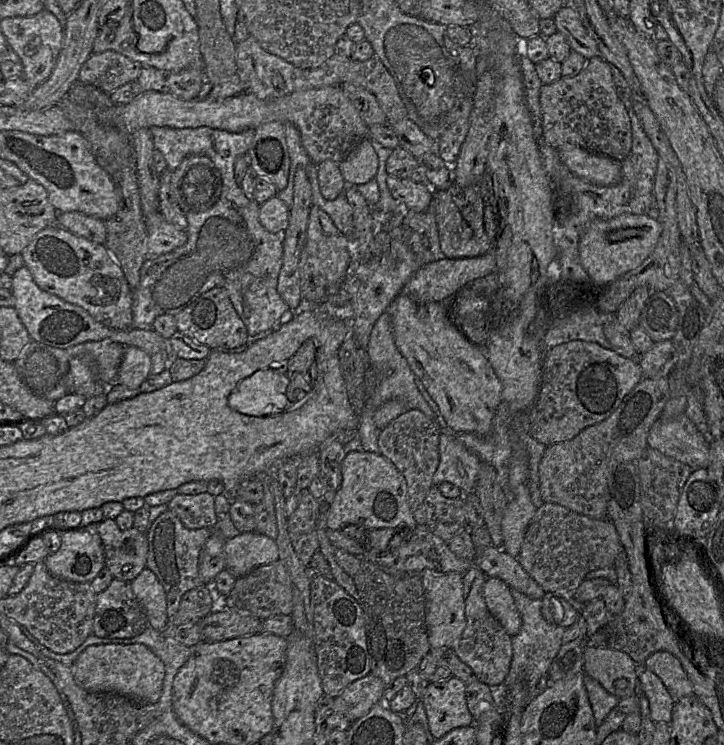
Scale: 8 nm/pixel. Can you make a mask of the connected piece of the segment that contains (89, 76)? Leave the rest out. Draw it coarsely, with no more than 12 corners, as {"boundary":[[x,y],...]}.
{"boundary":[[112,50],[94,53],[78,81],[111,93],[136,81],[140,63]]}

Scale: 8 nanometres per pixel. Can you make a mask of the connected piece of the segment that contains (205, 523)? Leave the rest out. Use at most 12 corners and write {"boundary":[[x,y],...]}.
{"boundary":[[178,494],[167,505],[188,529],[216,527],[215,496]]}

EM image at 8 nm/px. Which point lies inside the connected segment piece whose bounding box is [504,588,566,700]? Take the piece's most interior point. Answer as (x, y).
(537, 642)

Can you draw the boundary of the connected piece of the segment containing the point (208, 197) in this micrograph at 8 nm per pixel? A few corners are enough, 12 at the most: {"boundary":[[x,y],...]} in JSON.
{"boundary":[[205,155],[171,171],[183,214],[211,207],[221,175]]}

